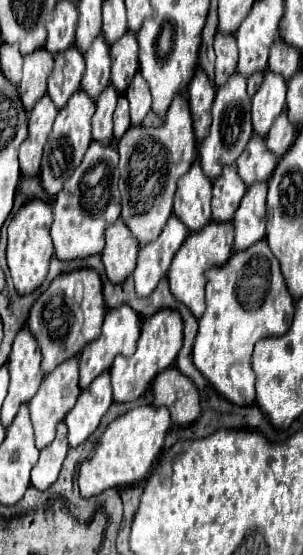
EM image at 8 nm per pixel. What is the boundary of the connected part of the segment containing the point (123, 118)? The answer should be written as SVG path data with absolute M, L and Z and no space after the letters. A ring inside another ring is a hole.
M124 94L118 96L118 106L114 110L114 138L120 140L122 134L130 128L130 114L128 114L128 100Z

